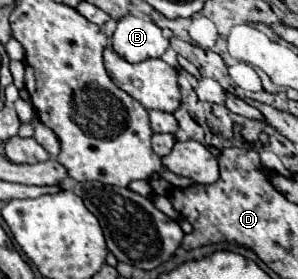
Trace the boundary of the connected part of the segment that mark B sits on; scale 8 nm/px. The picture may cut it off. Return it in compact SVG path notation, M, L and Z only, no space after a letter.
M123 16L113 34L113 50L127 62L159 58L169 48L169 40L149 16Z

